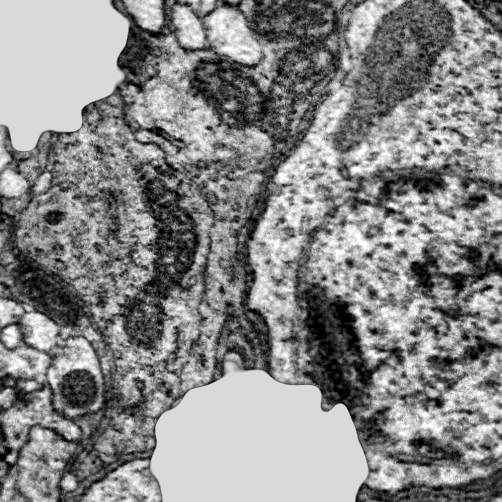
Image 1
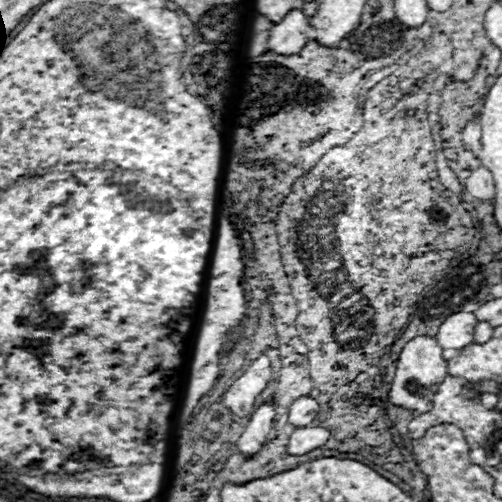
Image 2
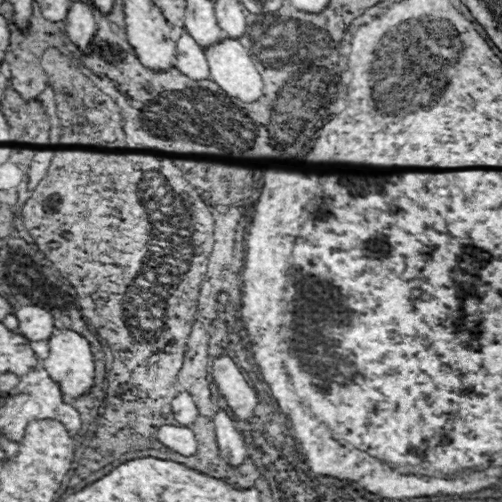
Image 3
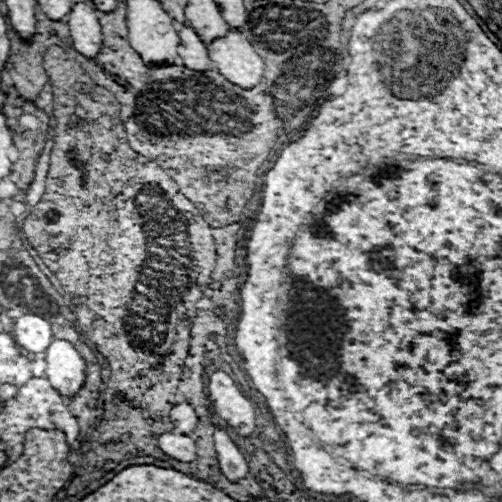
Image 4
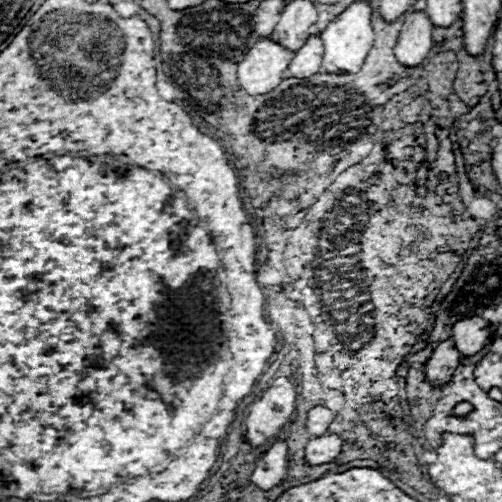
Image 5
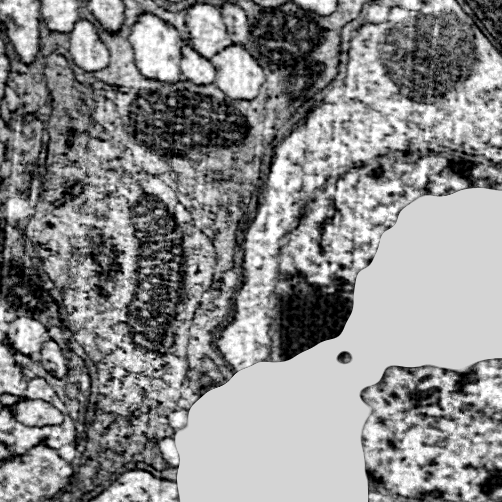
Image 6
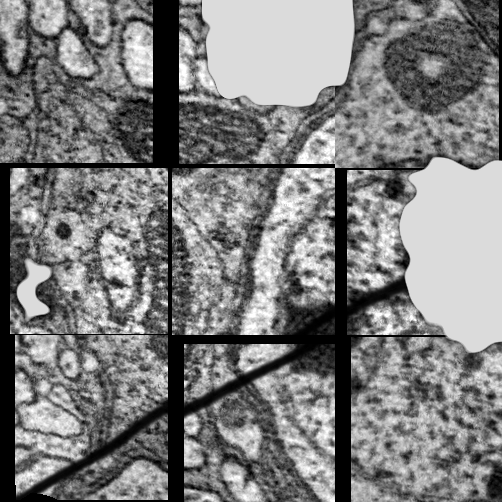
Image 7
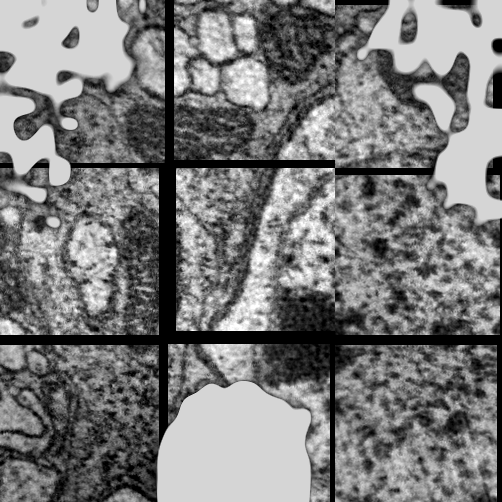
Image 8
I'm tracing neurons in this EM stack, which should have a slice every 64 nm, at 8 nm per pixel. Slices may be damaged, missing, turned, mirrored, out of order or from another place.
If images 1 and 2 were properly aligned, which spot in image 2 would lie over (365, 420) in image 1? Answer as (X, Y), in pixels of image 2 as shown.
(158, 423)

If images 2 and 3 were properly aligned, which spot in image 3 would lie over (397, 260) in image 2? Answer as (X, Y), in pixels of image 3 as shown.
(96, 250)

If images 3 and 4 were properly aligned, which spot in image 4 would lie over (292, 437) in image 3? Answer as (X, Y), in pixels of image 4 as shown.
(292, 446)

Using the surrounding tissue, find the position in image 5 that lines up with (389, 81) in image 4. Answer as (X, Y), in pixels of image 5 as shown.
(112, 81)

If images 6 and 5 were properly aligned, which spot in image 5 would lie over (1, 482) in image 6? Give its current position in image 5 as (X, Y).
(500, 482)

